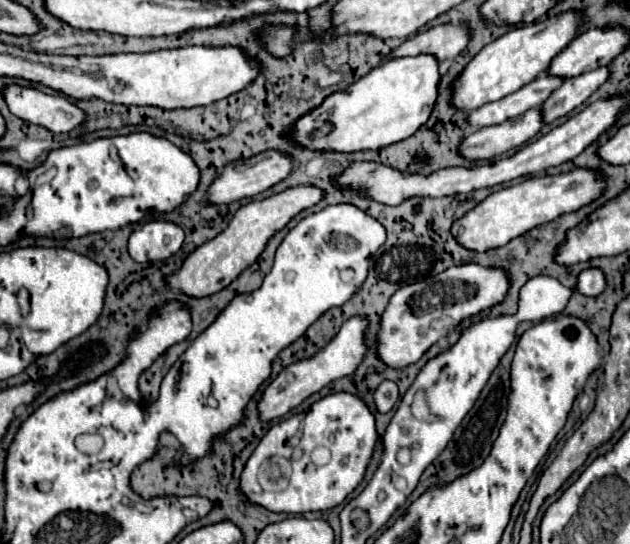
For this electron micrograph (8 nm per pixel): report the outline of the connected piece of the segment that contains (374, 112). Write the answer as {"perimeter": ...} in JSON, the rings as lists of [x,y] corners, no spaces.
{"perimeter":[[[431,55],[391,59],[355,81],[343,91],[329,95],[319,107],[301,115],[287,137],[311,151],[369,151],[383,149],[411,137],[431,115],[439,85],[439,63]]]}

